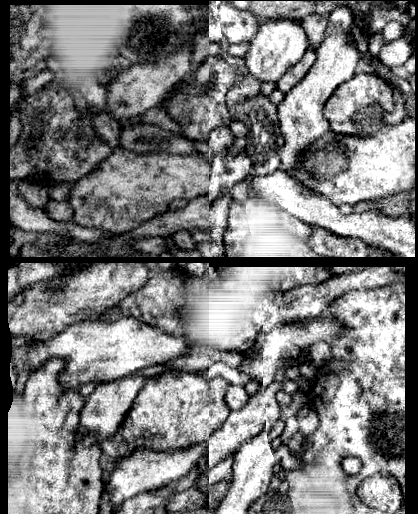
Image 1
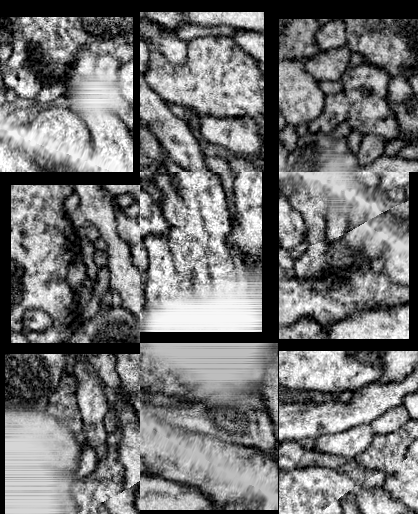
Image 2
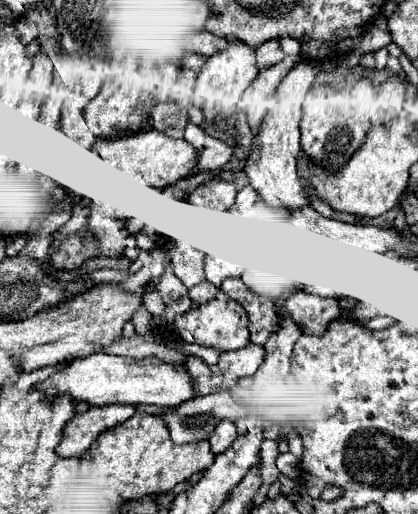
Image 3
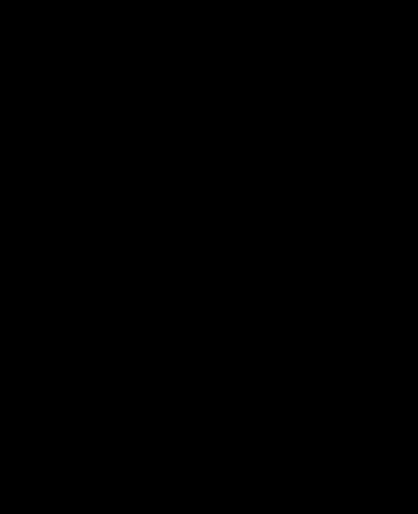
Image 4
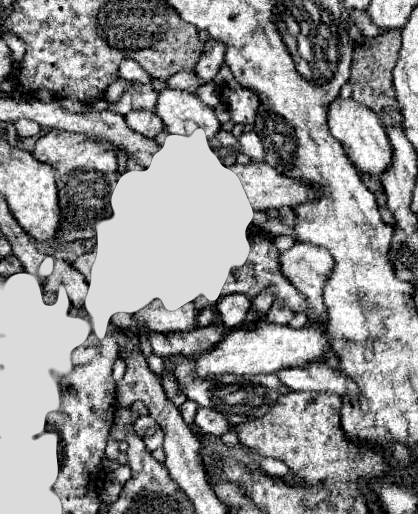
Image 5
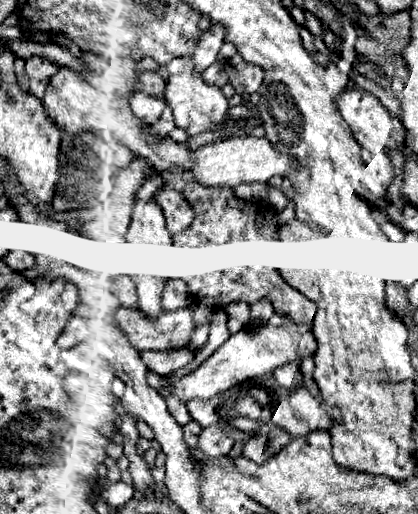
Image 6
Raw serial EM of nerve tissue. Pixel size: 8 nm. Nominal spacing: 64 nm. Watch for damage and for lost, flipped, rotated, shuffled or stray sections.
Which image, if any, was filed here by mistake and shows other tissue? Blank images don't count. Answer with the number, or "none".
none

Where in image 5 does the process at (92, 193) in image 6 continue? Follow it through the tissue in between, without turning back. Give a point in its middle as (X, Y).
(86, 172)

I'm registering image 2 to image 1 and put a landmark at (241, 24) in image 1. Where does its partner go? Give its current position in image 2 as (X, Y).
(327, 61)

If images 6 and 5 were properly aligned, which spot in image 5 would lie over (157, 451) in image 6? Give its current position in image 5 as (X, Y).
(156, 430)

